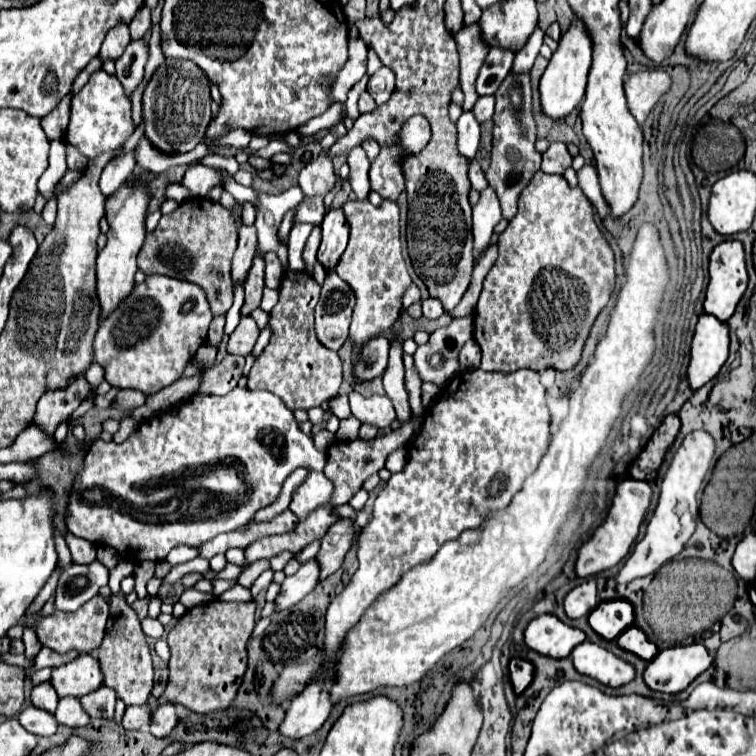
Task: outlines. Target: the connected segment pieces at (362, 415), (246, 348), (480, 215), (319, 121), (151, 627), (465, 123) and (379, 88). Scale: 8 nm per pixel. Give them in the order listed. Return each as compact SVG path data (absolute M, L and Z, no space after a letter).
M351 391L349 403L351 403L351 413L357 419L361 419L361 423L371 423L377 425L379 429L385 429L395 421L395 409L387 395L363 397L357 391Z
M241 317L241 323L237 325L237 329L231 333L227 341L227 353L243 355L243 357L249 355L257 337L259 337L257 323L251 317Z
M493 187L481 191L479 203L473 207L473 237L475 237L475 255L479 255L493 235L493 227L501 221L501 207Z
M343 103L333 104L325 113L311 119L305 125L297 130L297 133L302 136L310 136L318 131L330 128L343 121L341 119L341 107Z
M147 617L143 623L143 633L145 635L149 635L149 637L155 637L155 639L161 639L163 637L163 625L157 621L157 619L151 619L151 617Z
M469 111L463 113L457 121L457 151L463 157L473 159L477 153L477 145L479 145L479 123Z
M381 67L379 71L375 71L371 75L367 91L371 93L371 97L375 99L375 103L379 107L379 105L383 105L391 97L393 87L395 87L395 75L387 67Z

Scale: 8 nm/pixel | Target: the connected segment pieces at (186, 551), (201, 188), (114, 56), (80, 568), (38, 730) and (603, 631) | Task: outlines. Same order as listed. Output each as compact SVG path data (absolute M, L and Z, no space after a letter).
M177 545L169 551L167 555L167 561L171 565L179 565L179 563L185 563L185 561L191 561L199 555L199 549L197 547L187 547L187 545Z
M191 167L183 177L183 187L189 189L189 181L191 181L191 193L197 197L205 197L213 187L223 187L219 173L209 167Z
M119 25L119 27L111 29L107 33L107 37L103 41L103 47L101 47L101 53L99 53L101 63L105 63L109 59L117 61L123 55L123 51L125 51L125 47L127 47L129 41L131 39L129 39L129 27L127 25Z
M101 561L89 565L67 565L57 583L55 607L61 611L77 611L83 603L107 585L109 569Z
M29 705L27 709L23 709L17 715L19 723L33 735L41 735L41 737L51 737L57 731L57 721L51 713L37 709L33 705Z
M601 601L589 615L591 629L607 641L619 637L633 623L633 607L627 601Z

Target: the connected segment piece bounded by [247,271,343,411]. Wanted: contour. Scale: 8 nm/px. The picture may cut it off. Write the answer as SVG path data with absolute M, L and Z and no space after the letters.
M287 271L279 287L279 301L269 313L271 341L255 359L247 389L265 389L277 395L287 409L311 409L333 399L339 391L343 369L337 351L323 347L313 329L313 309L319 301L321 285L307 271Z

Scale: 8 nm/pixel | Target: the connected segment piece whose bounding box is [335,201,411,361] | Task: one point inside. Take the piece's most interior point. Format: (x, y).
(372, 264)

